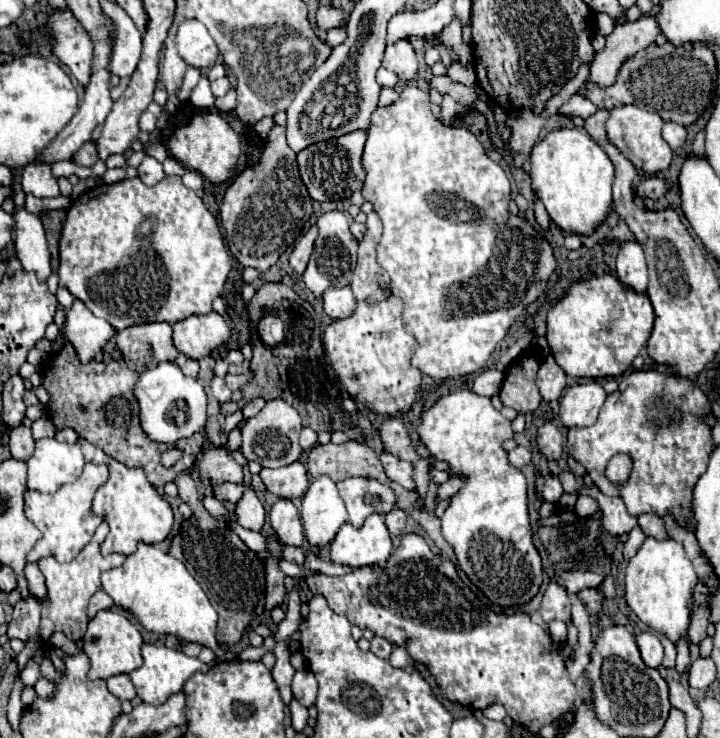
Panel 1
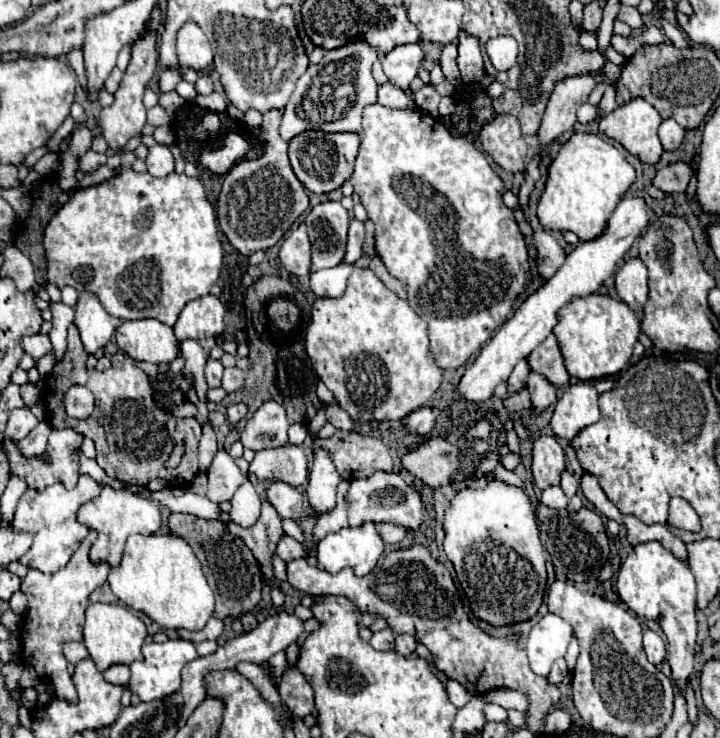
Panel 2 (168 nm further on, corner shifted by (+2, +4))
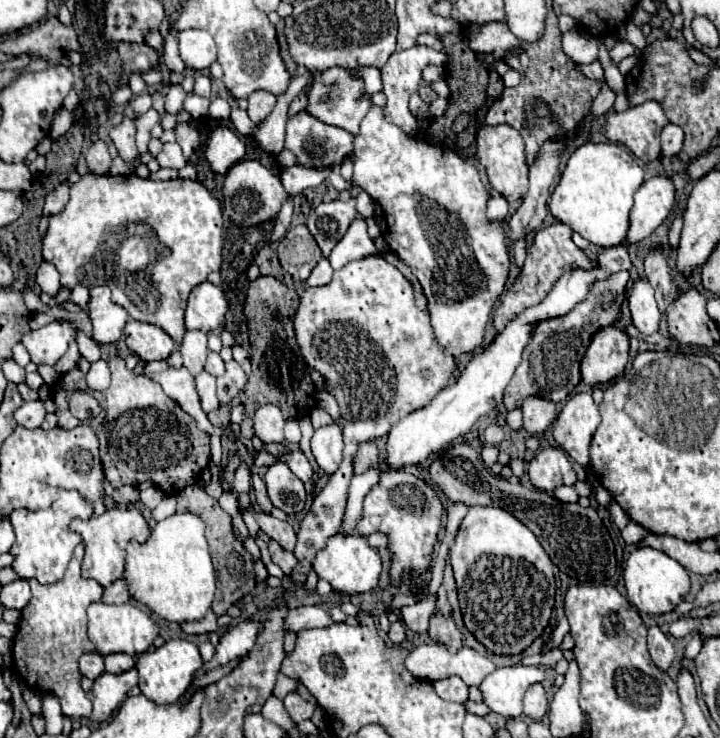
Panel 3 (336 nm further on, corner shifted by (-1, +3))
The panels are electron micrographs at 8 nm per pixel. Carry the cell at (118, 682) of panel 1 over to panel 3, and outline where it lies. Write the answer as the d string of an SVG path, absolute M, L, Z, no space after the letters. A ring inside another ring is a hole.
M124 653L106 655L104 657L104 663L106 663L106 671L108 673L116 673L116 675L134 667L134 659L130 655L124 655Z

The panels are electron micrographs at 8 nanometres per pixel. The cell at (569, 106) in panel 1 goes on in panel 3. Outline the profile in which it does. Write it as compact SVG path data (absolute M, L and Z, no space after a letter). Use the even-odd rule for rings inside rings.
M618 41L612 49L610 49L610 59L612 59L612 63L620 63L624 57L628 57L628 55L632 55L634 53L634 47L630 45L630 43L626 43L626 41Z

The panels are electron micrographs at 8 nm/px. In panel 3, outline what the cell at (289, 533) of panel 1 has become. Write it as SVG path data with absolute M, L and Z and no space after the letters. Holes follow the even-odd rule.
M274 463L272 467L268 467L264 481L268 487L268 497L276 509L286 511L288 515L304 511L304 499L308 497L308 493L302 481L284 463Z

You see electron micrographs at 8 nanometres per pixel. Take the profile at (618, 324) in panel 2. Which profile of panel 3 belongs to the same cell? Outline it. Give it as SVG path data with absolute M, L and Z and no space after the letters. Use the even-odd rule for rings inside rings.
M614 325L598 329L580 365L582 381L588 385L600 385L622 375L630 357L628 353L630 353L630 337L624 331L620 331Z

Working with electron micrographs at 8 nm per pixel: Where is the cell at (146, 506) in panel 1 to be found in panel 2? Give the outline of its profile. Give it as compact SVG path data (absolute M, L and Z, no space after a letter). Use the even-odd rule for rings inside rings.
M105 486L95 500L79 508L77 522L97 532L97 540L89 552L89 560L93 564L105 562L111 568L115 568L121 562L127 536L129 534L155 534L161 526L161 512L159 512L159 504L143 494L131 494L127 490L113 490Z

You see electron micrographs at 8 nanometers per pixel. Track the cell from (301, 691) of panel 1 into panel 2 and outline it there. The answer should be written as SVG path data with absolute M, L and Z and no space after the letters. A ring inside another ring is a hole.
M287 668L279 684L281 700L289 706L295 718L305 718L313 712L313 688L297 668Z

